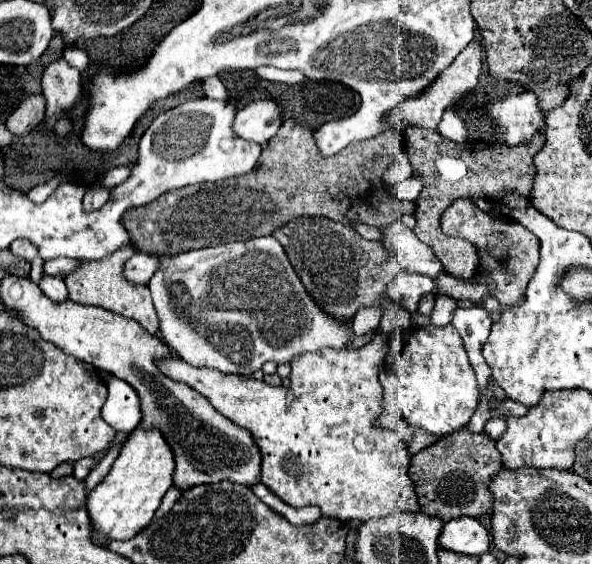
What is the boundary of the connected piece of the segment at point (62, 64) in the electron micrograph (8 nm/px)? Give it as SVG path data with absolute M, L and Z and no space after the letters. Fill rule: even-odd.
M57 59L43 71L41 85L43 97L47 99L47 125L57 135L67 135L71 131L71 121L65 113L81 97L81 73L65 59Z

